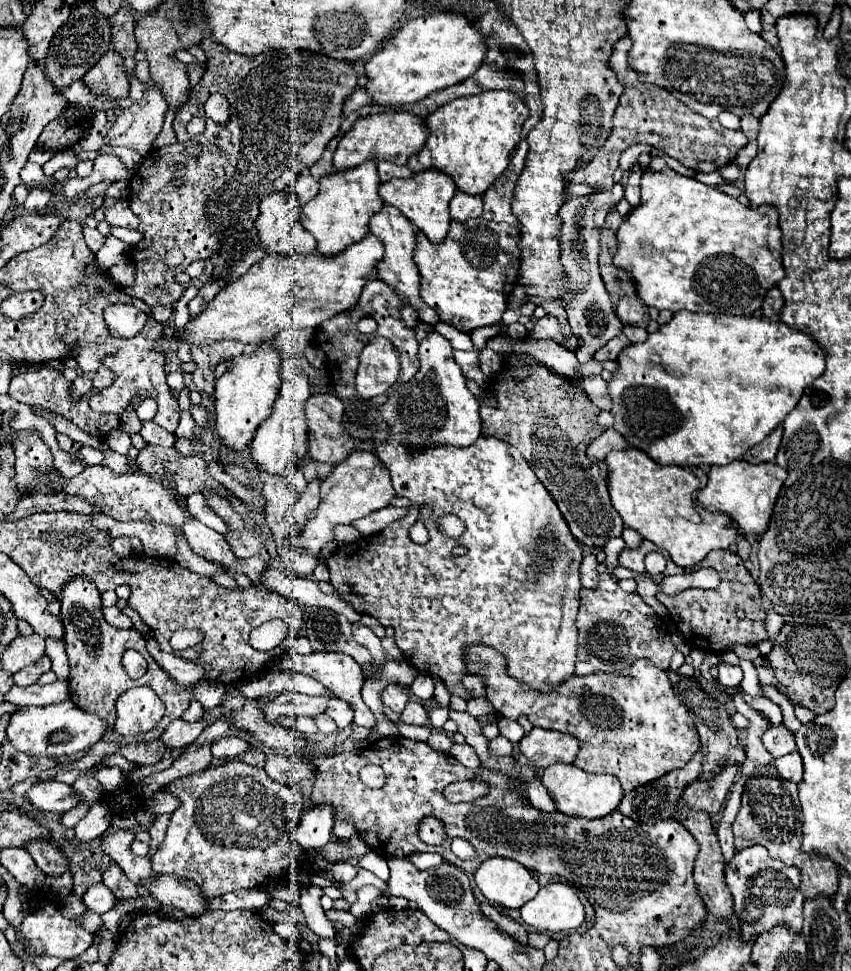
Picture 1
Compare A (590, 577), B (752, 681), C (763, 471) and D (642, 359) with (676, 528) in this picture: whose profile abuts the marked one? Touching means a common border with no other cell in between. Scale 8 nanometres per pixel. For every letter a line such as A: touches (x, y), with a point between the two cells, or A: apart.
A: apart
B: apart
C: touches (732, 521)
D: touches (655, 460)

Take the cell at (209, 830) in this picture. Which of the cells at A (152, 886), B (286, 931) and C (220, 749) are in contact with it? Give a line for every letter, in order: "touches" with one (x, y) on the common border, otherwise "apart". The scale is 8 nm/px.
A: touches (184, 878)
B: apart
C: touches (231, 759)

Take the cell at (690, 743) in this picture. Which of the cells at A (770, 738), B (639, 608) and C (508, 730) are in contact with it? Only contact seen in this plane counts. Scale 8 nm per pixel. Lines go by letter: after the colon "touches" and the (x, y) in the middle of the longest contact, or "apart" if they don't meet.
A: apart
B: touches (622, 668)
C: touches (508, 719)

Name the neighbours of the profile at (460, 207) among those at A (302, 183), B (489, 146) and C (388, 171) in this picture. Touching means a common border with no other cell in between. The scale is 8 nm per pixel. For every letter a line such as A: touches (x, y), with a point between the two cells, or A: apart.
A: apart
B: touches (469, 193)
C: apart

